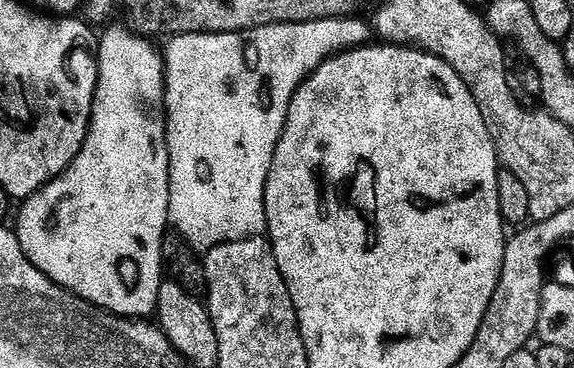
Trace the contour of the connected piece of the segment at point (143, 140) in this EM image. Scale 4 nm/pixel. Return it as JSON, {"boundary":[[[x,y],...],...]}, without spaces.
{"boundary":[[[123,27],[123,29],[109,29],[105,30],[107,33],[103,35],[98,49],[96,45],[98,86],[94,92],[94,106],[90,116],[90,126],[86,132],[86,141],[80,147],[76,159],[72,159],[72,163],[59,177],[52,178],[43,189],[37,189],[32,196],[21,202],[22,210],[18,213],[16,232],[24,255],[45,277],[52,279],[61,289],[74,294],[81,301],[87,301],[95,309],[104,309],[108,313],[113,313],[115,317],[150,319],[155,316],[158,308],[158,296],[164,280],[164,274],[162,274],[162,265],[164,266],[162,242],[168,236],[168,226],[170,225],[170,156],[166,146],[166,110],[164,108],[166,66],[163,54],[159,50],[157,53],[150,46],[153,44],[147,38],[139,37],[137,33],[126,27]]]}

